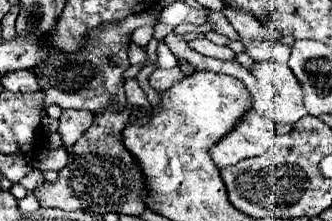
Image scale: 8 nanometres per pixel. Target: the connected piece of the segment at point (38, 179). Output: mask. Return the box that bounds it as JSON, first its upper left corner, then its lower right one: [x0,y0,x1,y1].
[19,168,45,190]

